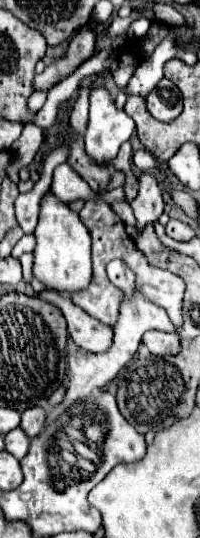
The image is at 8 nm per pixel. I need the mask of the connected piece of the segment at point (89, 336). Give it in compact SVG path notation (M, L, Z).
M41 291L41 293L37 293L37 297L45 299L47 303L57 305L61 309L61 313L67 319L67 329L69 329L75 345L79 345L91 353L109 351L109 347L113 345L113 329L109 325L89 317L69 297L61 297L53 291Z

